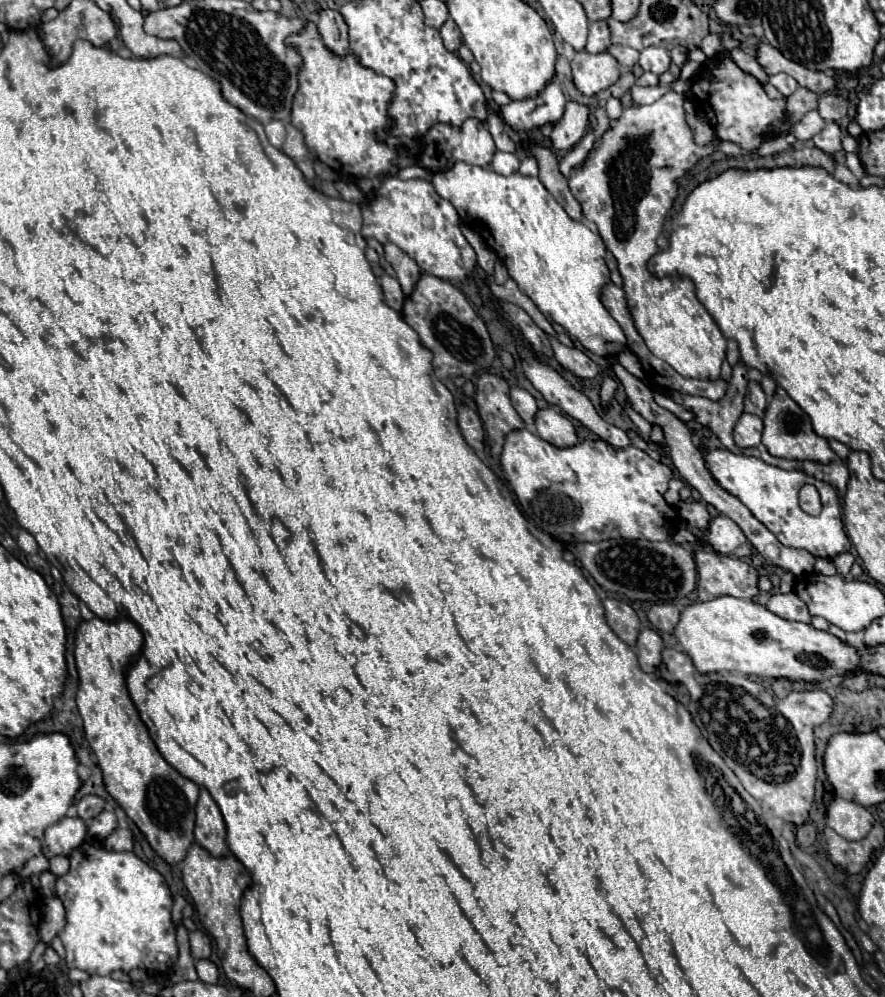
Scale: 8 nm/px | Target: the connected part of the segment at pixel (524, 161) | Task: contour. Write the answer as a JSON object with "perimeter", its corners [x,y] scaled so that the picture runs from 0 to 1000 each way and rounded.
{"perimeter":[[[599,155],[590,156],[586,173],[590,176],[608,177],[608,163],[606,159]]]}

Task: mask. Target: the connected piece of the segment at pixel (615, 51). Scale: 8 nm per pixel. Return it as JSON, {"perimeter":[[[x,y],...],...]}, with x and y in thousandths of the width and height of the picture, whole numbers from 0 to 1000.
{"perimeter":[[[692,44],[687,48],[687,52],[703,64],[703,66],[714,66],[716,62],[721,62],[721,50],[712,48],[712,46],[701,46],[701,44]]]}

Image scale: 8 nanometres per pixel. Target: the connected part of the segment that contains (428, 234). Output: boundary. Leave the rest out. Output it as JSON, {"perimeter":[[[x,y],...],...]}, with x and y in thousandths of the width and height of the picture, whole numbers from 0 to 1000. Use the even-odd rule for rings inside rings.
{"perimeter":[[[450,177],[434,179],[423,199],[409,209],[409,219],[411,239],[425,239],[429,245],[445,243],[484,275],[518,283],[538,267],[538,253],[520,233],[518,213],[508,203],[493,195],[484,181],[452,181]]]}

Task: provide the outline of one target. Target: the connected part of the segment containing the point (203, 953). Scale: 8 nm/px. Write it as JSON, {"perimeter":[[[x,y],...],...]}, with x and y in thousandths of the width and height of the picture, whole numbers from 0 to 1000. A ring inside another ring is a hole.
{"perimeter":[[[226,933],[215,935],[215,955],[217,955],[217,961],[219,961],[219,963],[235,961],[237,955],[240,955],[237,939],[235,939],[233,935],[226,935]]]}

